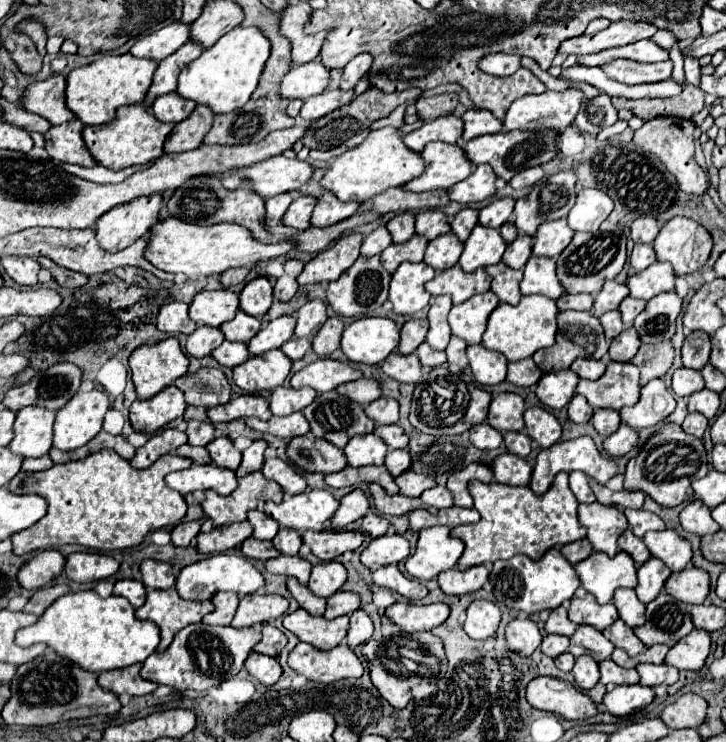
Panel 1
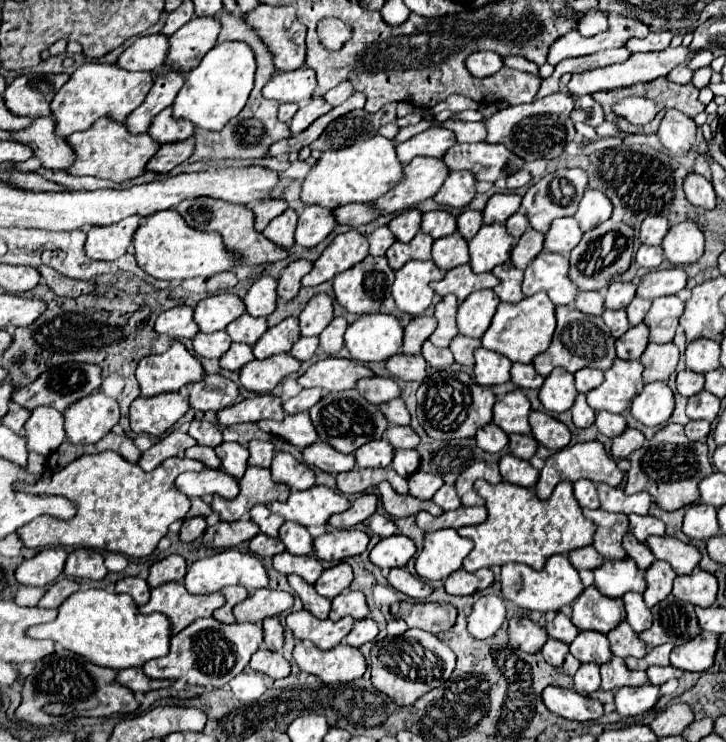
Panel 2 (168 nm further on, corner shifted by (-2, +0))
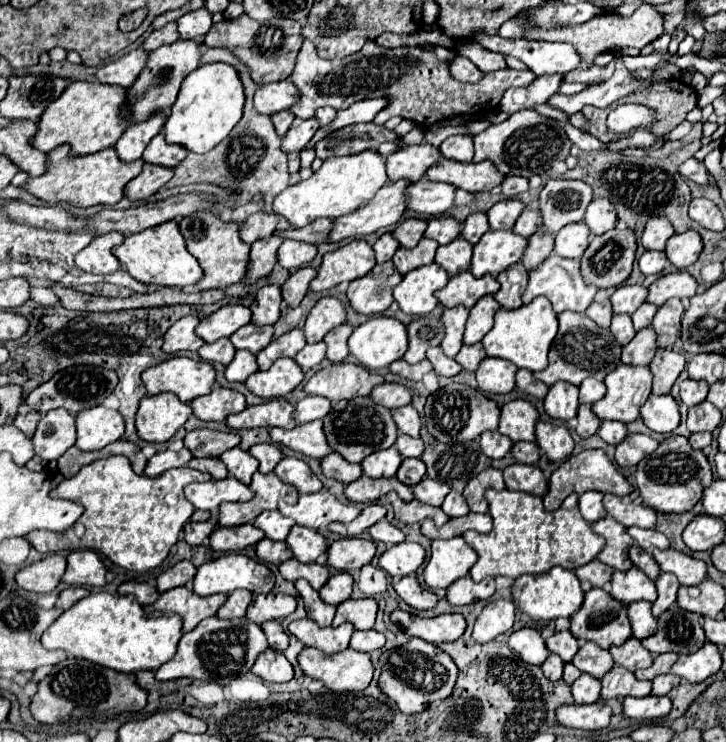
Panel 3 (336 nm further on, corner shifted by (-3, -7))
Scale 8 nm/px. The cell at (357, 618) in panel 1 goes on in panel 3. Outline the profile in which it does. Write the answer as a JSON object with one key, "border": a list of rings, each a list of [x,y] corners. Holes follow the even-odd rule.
{"border":[[[355,630],[353,632],[351,648],[357,652],[373,652],[373,650],[379,650],[383,646],[385,646],[385,636],[377,630],[365,630],[365,632]]]}

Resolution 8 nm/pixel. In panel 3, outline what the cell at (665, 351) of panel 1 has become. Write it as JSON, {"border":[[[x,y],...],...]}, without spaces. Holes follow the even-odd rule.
{"border":[[[657,350],[649,368],[653,372],[653,394],[669,394],[673,382],[685,368],[685,358],[673,350]]]}

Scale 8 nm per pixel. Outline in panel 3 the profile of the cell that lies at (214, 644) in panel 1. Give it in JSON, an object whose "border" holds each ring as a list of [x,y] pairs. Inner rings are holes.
{"border":[[[211,616],[203,622],[199,622],[191,632],[183,634],[177,654],[165,662],[157,672],[157,680],[175,680],[175,678],[193,678],[201,682],[217,682],[219,686],[227,686],[231,680],[245,676],[257,656],[267,650],[267,638],[255,622],[247,618],[231,618],[221,620],[217,616]]]}

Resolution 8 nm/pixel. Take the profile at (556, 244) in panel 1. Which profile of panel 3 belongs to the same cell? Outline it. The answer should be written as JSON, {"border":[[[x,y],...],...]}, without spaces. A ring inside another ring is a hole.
{"border":[[[575,222],[557,232],[555,254],[563,258],[581,258],[583,250],[589,246],[589,228],[585,222]]]}

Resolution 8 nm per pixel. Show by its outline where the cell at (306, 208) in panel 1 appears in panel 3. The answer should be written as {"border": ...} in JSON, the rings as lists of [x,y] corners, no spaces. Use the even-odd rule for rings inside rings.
{"border":[[[273,234],[271,238],[263,238],[255,244],[251,244],[249,266],[247,266],[247,274],[243,278],[243,284],[255,284],[257,280],[271,274],[271,270],[277,264],[277,248],[281,246],[281,242],[283,240]]]}

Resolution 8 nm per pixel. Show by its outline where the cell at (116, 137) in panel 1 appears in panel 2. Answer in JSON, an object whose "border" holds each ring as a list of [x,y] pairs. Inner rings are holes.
{"border":[[[110,117],[98,119],[90,131],[78,131],[68,137],[68,143],[76,151],[76,161],[68,169],[72,175],[92,175],[92,177],[102,177],[110,179],[114,183],[122,183],[130,177],[138,177],[146,171],[146,163],[150,157],[160,149],[154,139],[150,139],[148,133],[134,135],[128,131],[126,123],[118,123]]]}

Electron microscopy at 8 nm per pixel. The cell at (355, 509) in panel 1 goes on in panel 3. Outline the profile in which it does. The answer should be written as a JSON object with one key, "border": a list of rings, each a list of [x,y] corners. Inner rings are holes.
{"border":[[[369,504],[369,506],[363,508],[363,512],[361,512],[353,522],[349,522],[349,524],[339,524],[339,522],[335,522],[335,524],[329,526],[329,530],[331,530],[331,532],[343,530],[343,532],[335,532],[335,534],[339,534],[339,536],[361,536],[361,534],[365,534],[375,522],[379,522],[381,518],[385,518],[385,514],[387,514],[387,510],[385,510],[383,506],[379,506],[379,504]]]}

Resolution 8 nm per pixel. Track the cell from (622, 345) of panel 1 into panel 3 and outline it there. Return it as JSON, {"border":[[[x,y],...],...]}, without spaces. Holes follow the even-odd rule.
{"border":[[[643,328],[635,334],[635,338],[627,346],[623,346],[621,362],[629,366],[649,366],[655,352],[657,352],[655,332],[653,328]]]}

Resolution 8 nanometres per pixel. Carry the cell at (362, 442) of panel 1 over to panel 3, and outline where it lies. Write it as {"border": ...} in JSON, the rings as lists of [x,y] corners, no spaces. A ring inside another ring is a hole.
{"border":[[[391,446],[387,450],[373,452],[361,462],[361,466],[363,466],[363,474],[369,478],[391,478],[397,474],[401,462],[403,456],[395,450],[395,446]]]}

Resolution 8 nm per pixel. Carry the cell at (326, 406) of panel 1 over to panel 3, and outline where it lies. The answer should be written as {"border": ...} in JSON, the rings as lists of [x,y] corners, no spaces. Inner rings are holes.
{"border":[[[369,396],[335,402],[331,412],[323,418],[323,430],[329,446],[347,462],[361,462],[367,454],[391,448],[395,444],[395,438],[399,436],[391,410],[375,404]]]}

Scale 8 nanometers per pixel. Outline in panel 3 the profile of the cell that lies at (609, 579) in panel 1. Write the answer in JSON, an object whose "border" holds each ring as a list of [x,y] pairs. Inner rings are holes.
{"border":[[[633,566],[627,572],[613,572],[611,596],[625,604],[631,604],[635,600],[655,602],[657,590],[655,590],[655,582],[649,580],[639,568]]]}

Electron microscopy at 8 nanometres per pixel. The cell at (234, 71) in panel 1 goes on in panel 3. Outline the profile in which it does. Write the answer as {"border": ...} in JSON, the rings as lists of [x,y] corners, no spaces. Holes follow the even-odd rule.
{"border":[[[203,64],[195,72],[191,72],[183,84],[177,102],[171,106],[171,116],[167,116],[163,126],[163,136],[167,144],[185,146],[189,152],[205,154],[215,148],[243,114],[243,86],[239,74],[229,64]]]}

